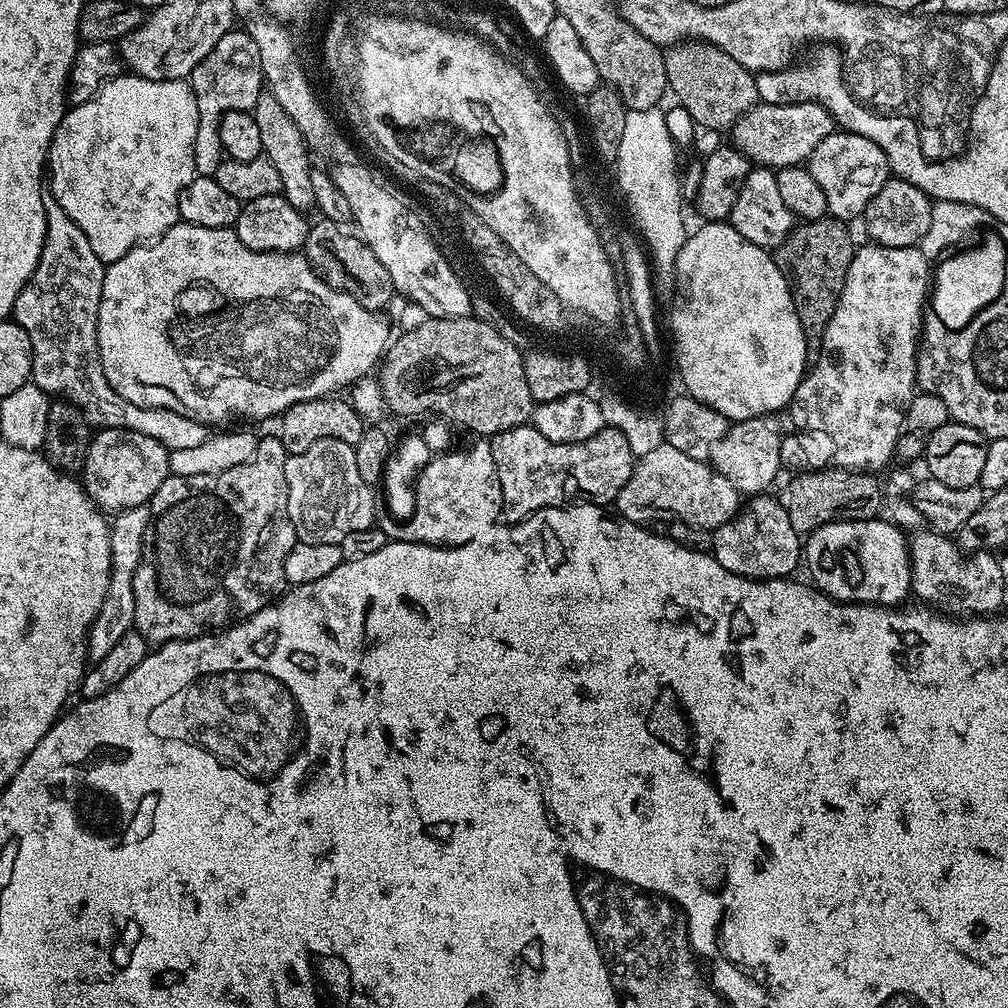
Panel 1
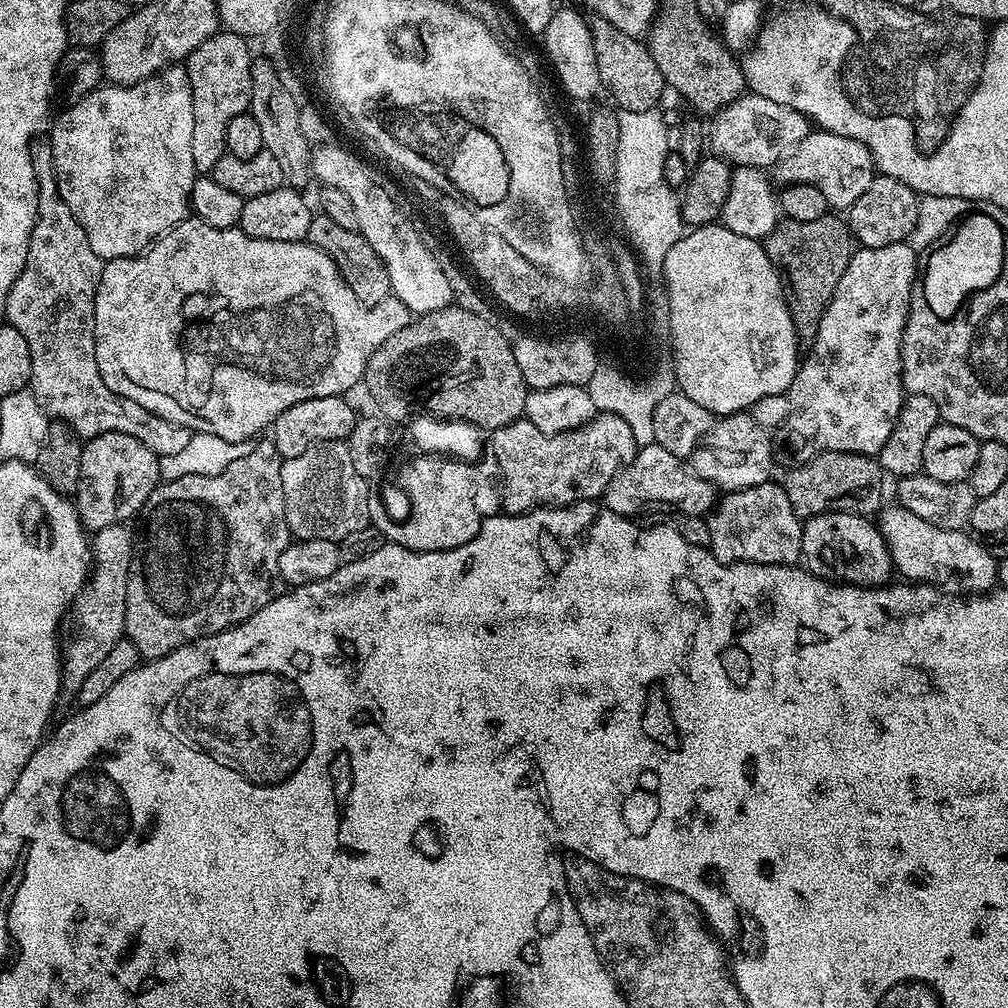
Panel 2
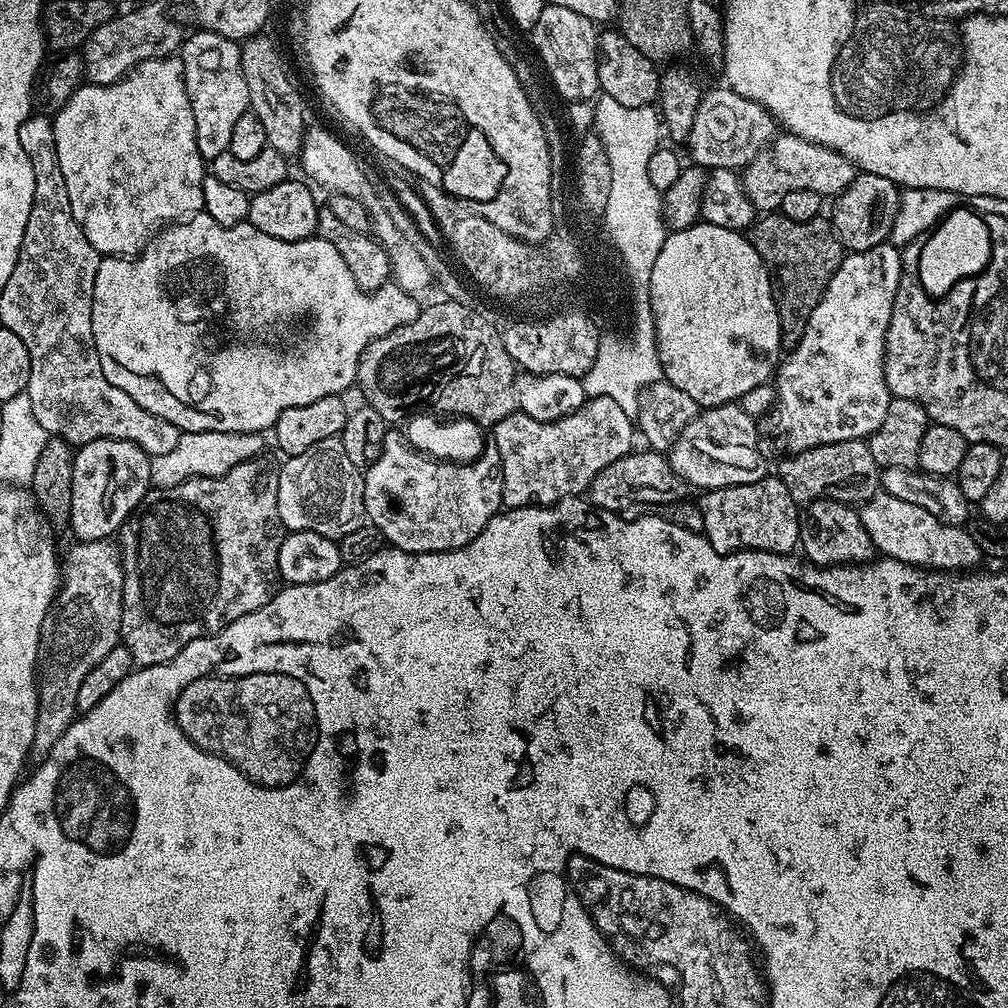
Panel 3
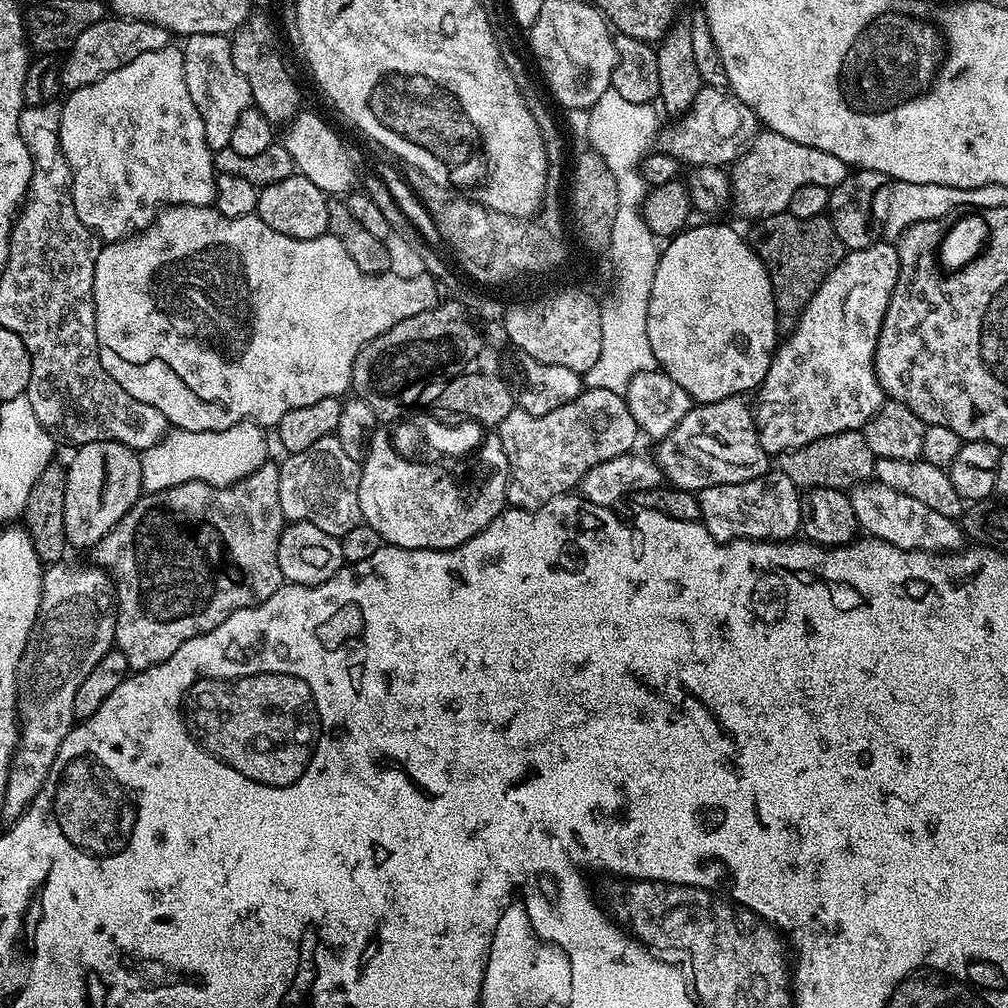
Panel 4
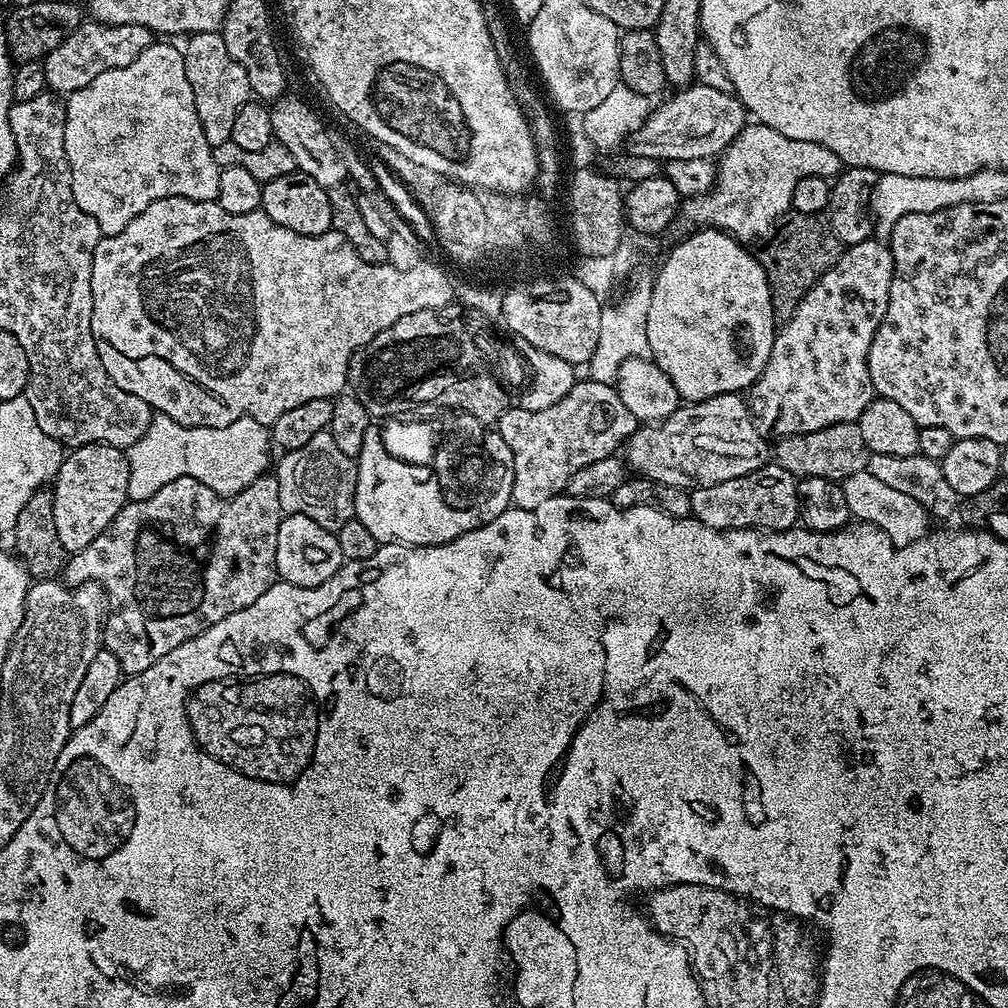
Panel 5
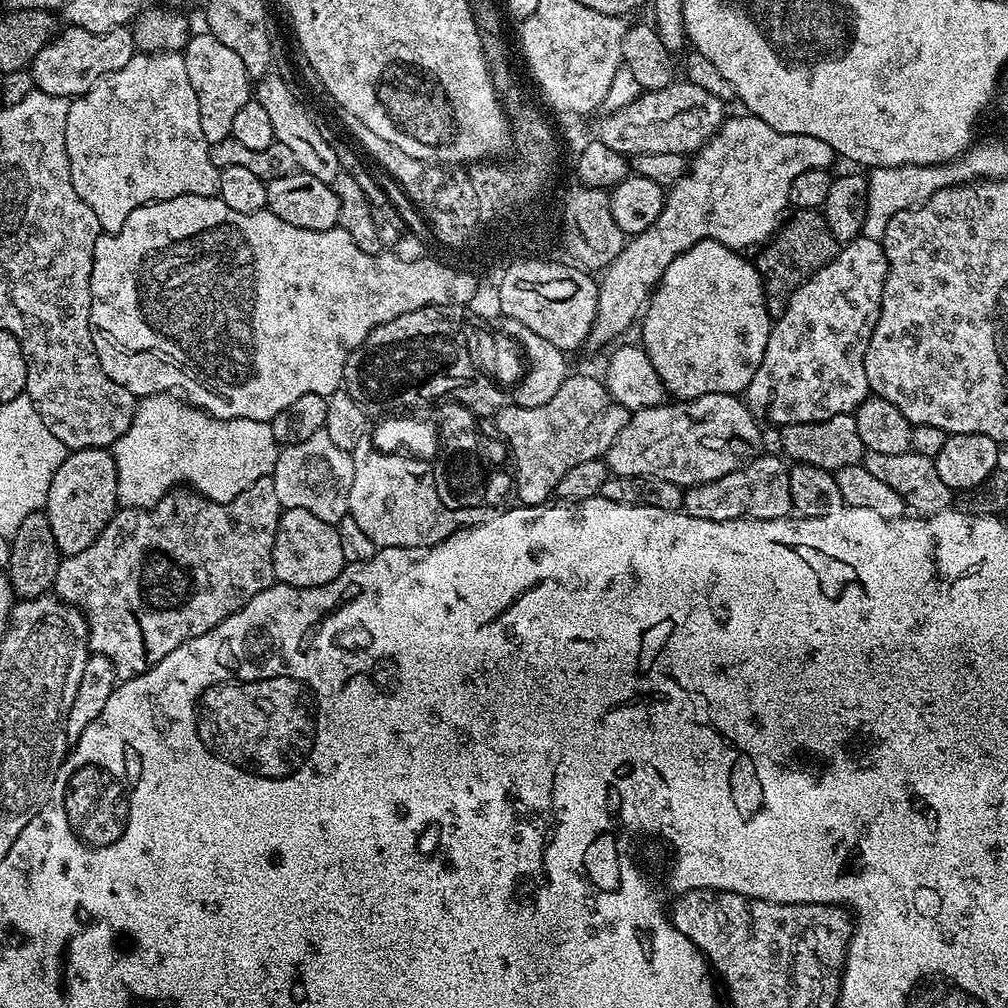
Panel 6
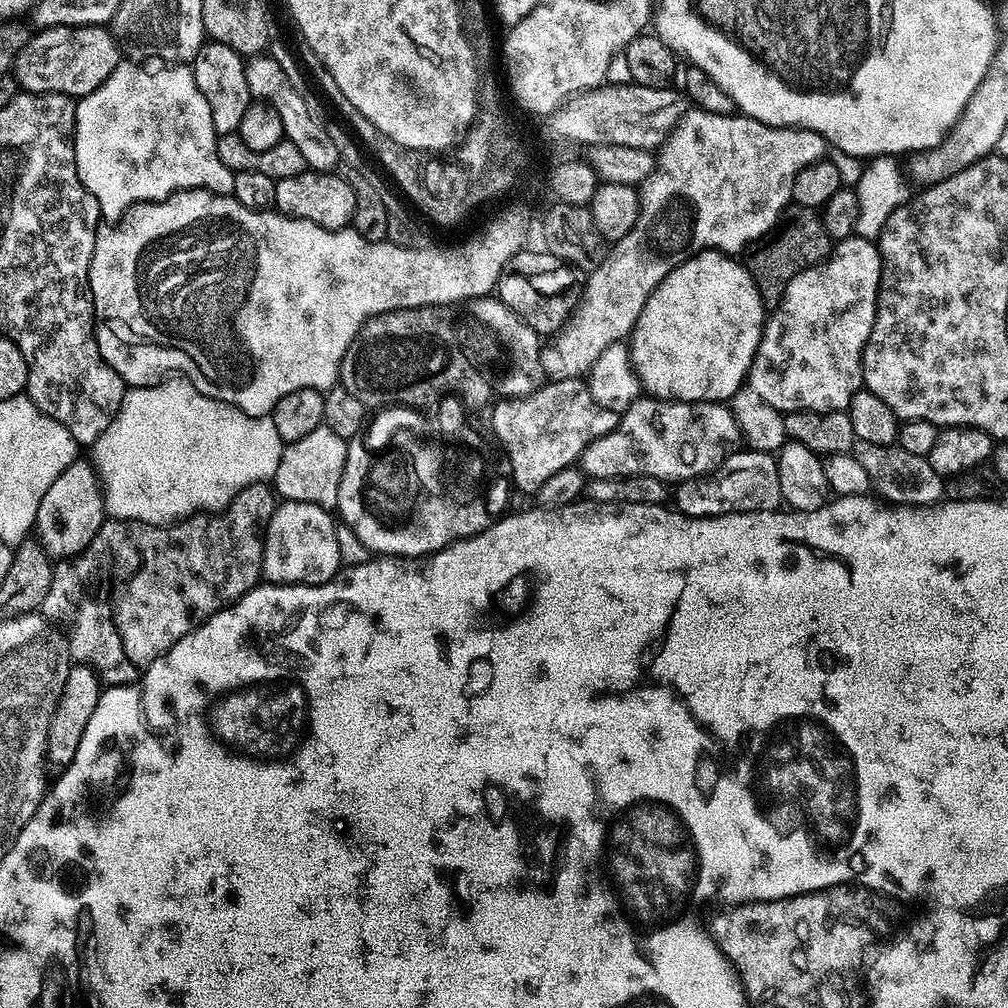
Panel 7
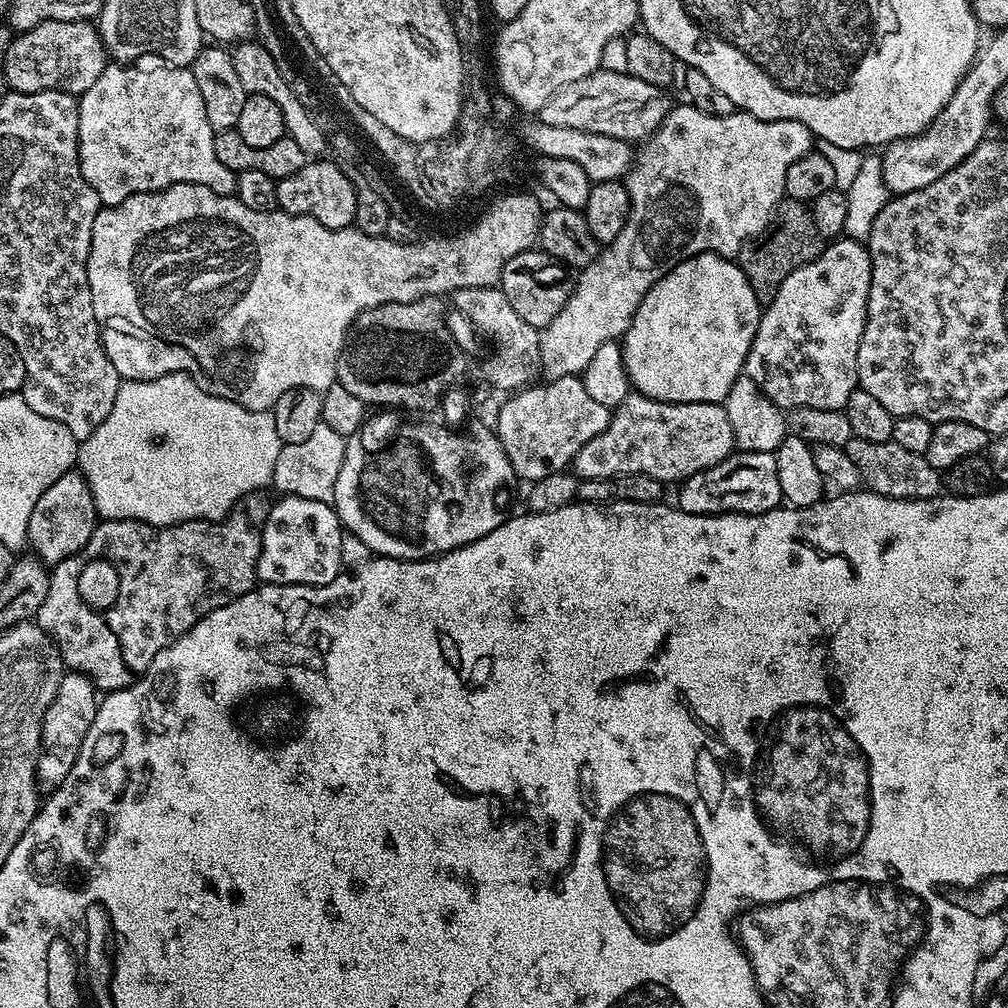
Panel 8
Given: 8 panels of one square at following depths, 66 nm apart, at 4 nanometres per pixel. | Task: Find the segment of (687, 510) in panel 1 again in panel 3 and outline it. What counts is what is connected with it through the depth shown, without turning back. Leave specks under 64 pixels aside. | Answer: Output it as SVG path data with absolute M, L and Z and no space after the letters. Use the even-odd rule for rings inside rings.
M633 450L627 456L618 458L618 462L610 462L602 474L594 478L588 487L587 499L595 508L605 508L607 512L623 513L623 508L632 508L635 504L679 504L690 492L689 485L672 468L667 455L651 450Z

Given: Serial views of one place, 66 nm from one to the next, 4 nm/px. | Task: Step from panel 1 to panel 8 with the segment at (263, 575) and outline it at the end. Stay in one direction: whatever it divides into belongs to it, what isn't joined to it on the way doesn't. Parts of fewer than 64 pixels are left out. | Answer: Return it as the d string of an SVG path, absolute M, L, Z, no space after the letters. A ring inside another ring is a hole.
M252 492L249 496L243 496L222 520L187 520L181 524L169 524L165 529L148 527L137 520L104 520L97 523L90 542L86 542L83 550L58 562L51 569L50 591L46 594L46 602L42 602L42 606L34 618L35 623L39 624L41 630L47 632L52 637L52 641L60 647L65 669L81 672L83 676L90 677L92 683L104 694L129 688L137 678L148 671L150 662L154 662L154 658L163 648L172 644L179 636L185 636L198 621L206 618L206 614L226 606L230 601L236 600L242 594L257 587L256 567L262 546L262 530L268 517L269 507L270 500L267 500L264 494Z

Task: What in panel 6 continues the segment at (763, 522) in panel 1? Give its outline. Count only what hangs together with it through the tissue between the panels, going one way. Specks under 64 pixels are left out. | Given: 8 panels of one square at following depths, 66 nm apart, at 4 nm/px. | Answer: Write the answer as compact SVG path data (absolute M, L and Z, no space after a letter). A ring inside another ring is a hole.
M779 455L755 456L722 478L685 487L683 511L694 518L706 518L714 522L773 520L788 516L793 511L788 470L789 465Z

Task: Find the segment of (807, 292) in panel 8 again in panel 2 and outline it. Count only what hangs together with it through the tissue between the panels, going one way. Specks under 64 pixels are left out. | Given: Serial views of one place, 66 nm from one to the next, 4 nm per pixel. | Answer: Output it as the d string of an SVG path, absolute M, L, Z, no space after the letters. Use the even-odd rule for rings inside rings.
M911 243L891 244L877 248L857 247L850 258L850 266L846 266L846 274L842 274L838 286L834 290L834 298L830 298L830 306L826 306L826 314L822 314L822 322L818 322L818 334L814 338L814 346L807 349L806 355L801 359L796 377L788 387L786 401L788 400L788 432L796 440L801 440L808 450L822 452L853 452L863 456L879 457L882 446L886 446L886 438L896 425L898 414L904 405L904 383L902 382L902 334L908 321L908 307L912 301L912 289L916 287L916 249Z

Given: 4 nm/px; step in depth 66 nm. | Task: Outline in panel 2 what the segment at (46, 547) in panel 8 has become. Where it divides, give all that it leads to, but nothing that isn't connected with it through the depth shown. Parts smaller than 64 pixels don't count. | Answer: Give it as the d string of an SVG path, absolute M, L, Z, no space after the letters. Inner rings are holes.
M102 434L85 443L82 450L82 474L74 493L74 503L85 529L95 530L123 524L139 517L146 498L150 498L156 485L161 483L160 457L142 446L130 434Z

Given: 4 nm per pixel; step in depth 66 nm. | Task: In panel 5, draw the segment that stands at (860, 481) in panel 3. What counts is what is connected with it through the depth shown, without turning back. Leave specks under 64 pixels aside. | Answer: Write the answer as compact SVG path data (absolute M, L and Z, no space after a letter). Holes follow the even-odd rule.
M859 423L835 424L826 426L826 430L814 430L810 434L782 436L775 441L775 444L775 463L790 470L797 478L813 476L842 482L846 478L850 478L850 474L858 474L868 467L870 453L866 441L862 438Z

